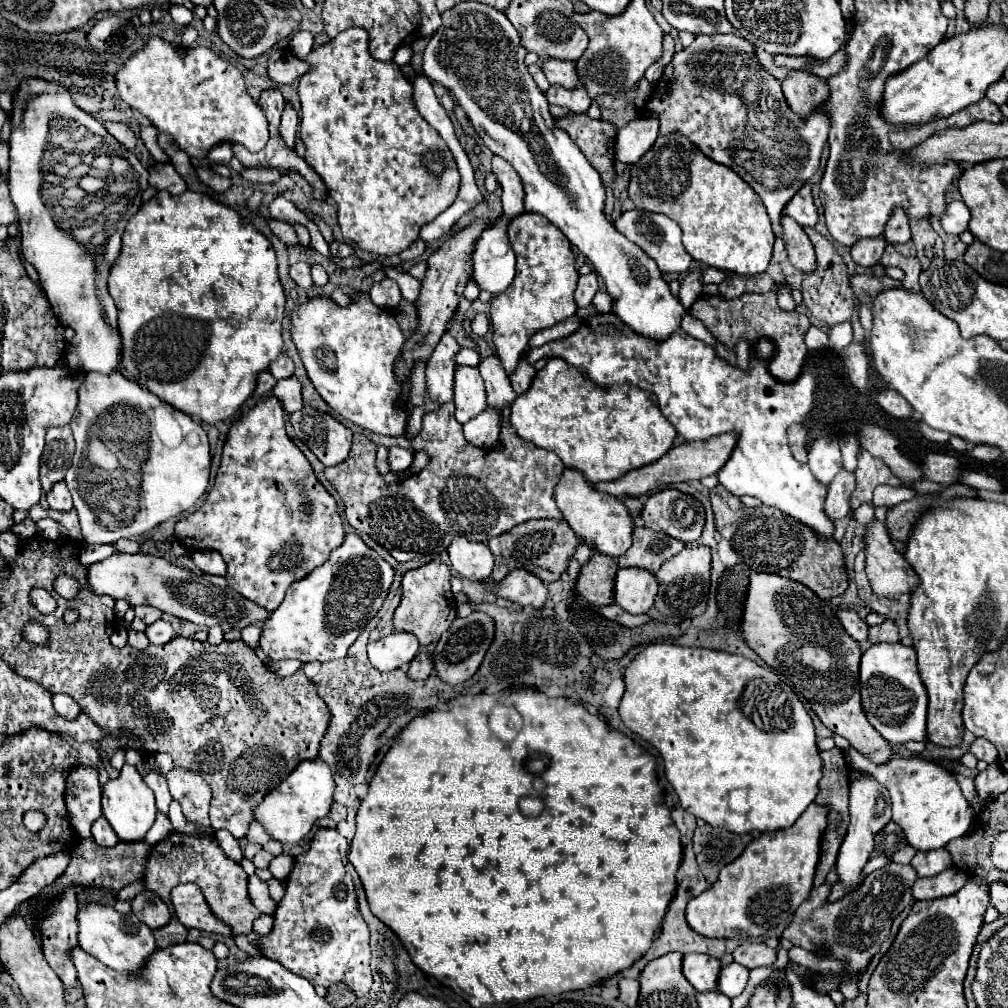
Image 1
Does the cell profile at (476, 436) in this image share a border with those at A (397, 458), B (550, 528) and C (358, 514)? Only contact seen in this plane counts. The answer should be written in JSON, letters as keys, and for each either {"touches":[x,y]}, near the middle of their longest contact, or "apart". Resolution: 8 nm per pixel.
{"A":"apart","B":"apart","C":{"touches":[471,443]}}

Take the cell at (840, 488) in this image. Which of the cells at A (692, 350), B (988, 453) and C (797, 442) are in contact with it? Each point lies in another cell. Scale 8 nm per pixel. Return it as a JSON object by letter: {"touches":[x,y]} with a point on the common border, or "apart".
{"A":{"touches":[824,508]},"B":"apart","C":"apart"}

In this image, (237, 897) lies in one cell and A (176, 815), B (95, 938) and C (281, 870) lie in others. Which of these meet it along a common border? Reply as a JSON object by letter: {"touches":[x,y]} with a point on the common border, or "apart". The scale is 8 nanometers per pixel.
{"A":{"touches":[186,833]},"B":{"touches":[154,938]},"C":"apart"}

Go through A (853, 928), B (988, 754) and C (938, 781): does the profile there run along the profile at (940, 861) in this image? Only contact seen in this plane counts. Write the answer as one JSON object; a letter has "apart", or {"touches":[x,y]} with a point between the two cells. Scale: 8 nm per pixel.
{"A":{"touches":[914,869]},"B":"apart","C":{"touches":[931,849]}}

